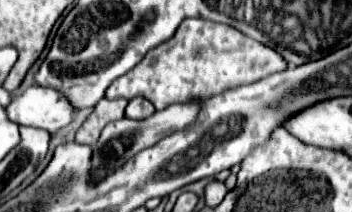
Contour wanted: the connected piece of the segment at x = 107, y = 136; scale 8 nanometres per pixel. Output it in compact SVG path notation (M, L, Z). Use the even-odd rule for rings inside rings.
M188 102L188 104L172 104L160 112L154 112L150 118L146 120L130 120L130 118L122 118L116 122L110 122L102 134L100 140L94 146L92 152L92 162L90 162L90 184L96 186L96 182L100 182L102 178L106 178L108 174L112 174L114 170L122 168L122 164L126 164L132 156L136 156L140 150L154 146L160 138L182 130L184 126L188 126L190 122L194 122L196 114L198 114L200 104L196 102Z

